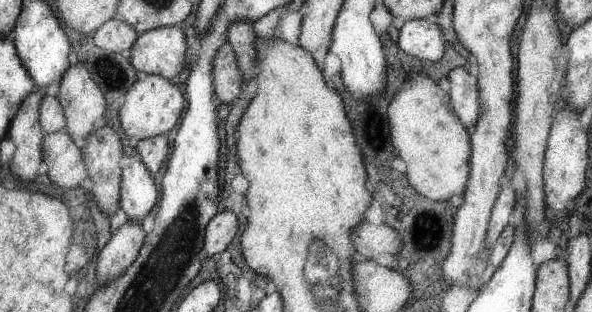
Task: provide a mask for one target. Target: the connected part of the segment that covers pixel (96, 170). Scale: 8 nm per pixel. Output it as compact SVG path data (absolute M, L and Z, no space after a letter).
M101 123L94 132L90 132L85 138L82 148L83 162L86 164L88 174L92 180L93 200L98 208L112 216L118 212L122 203L120 202L120 158L122 158L122 144L120 138L112 126Z

